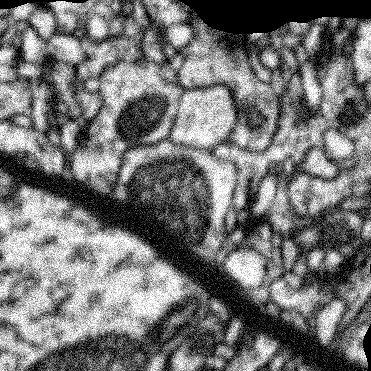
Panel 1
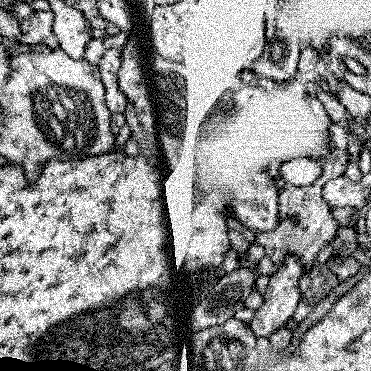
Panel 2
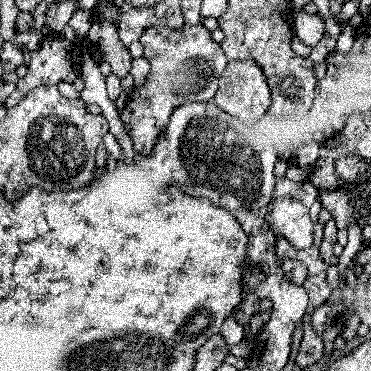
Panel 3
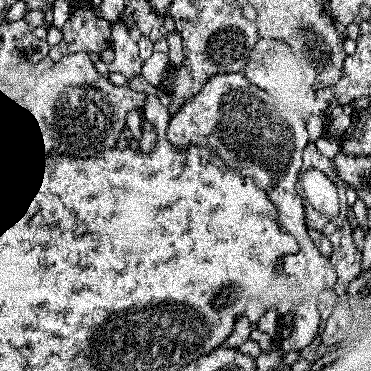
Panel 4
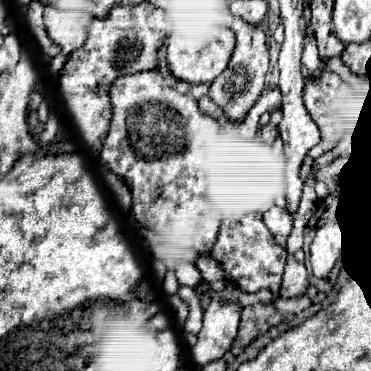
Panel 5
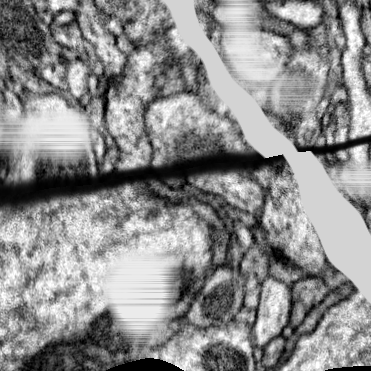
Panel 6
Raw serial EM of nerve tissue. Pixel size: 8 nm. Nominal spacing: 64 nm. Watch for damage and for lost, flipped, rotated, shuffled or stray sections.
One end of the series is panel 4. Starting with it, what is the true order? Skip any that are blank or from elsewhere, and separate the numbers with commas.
4, 3, 1, 2, 5, 6

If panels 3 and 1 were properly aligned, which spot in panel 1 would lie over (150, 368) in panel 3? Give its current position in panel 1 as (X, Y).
(133, 369)

